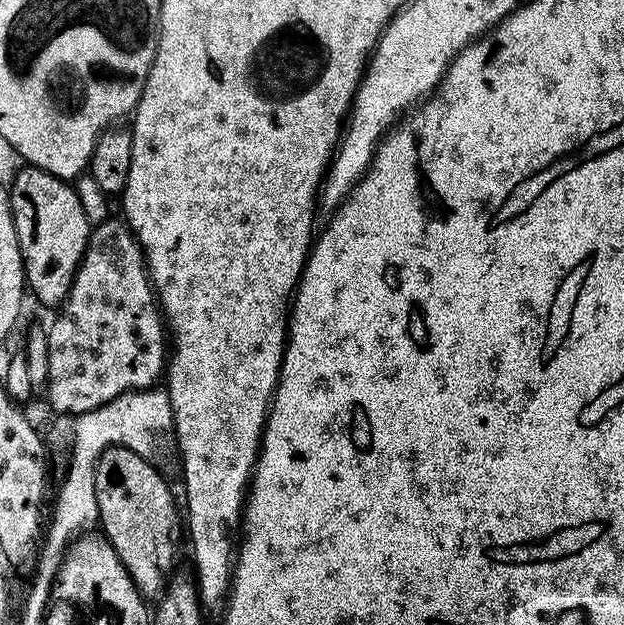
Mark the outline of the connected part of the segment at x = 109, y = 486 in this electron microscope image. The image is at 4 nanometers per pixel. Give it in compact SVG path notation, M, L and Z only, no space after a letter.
M111 446L96 459L94 484L96 511L103 533L114 546L120 561L126 566L135 586L145 599L157 599L167 587L168 574L176 560L178 510L174 496L164 476L140 452L127 447Z

